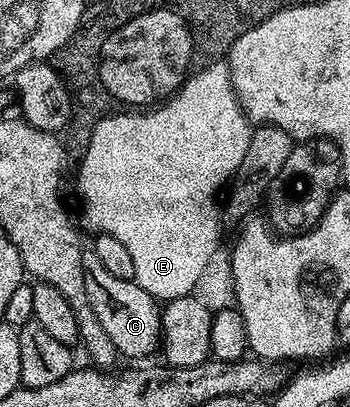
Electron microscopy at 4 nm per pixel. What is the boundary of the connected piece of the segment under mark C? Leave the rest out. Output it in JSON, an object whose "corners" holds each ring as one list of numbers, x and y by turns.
{"corners":[[91,249,83,250,83,269,87,281,87,293,99,317,99,325,107,329,107,337,115,341,118,356,129,359,141,359,153,350,158,350,161,341,161,312,158,300,148,295,132,278,107,273,103,261,95,257]]}

